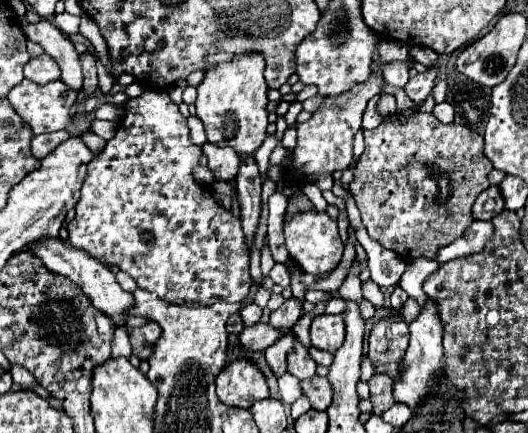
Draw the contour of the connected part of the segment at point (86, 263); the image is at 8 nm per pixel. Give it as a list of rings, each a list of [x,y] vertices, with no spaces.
[[[43,236],[35,242],[31,242],[27,246],[35,256],[41,258],[41,262],[55,274],[63,274],[67,276],[69,280],[73,280],[77,286],[81,286],[81,290],[91,298],[93,306],[99,308],[101,312],[105,312],[117,326],[123,326],[125,320],[127,320],[127,308],[131,308],[131,294],[125,292],[117,280],[115,280],[115,274],[103,264],[99,262],[97,258],[89,256],[87,252],[83,250],[73,250],[69,246],[65,246],[59,238],[49,238],[49,236]]]

